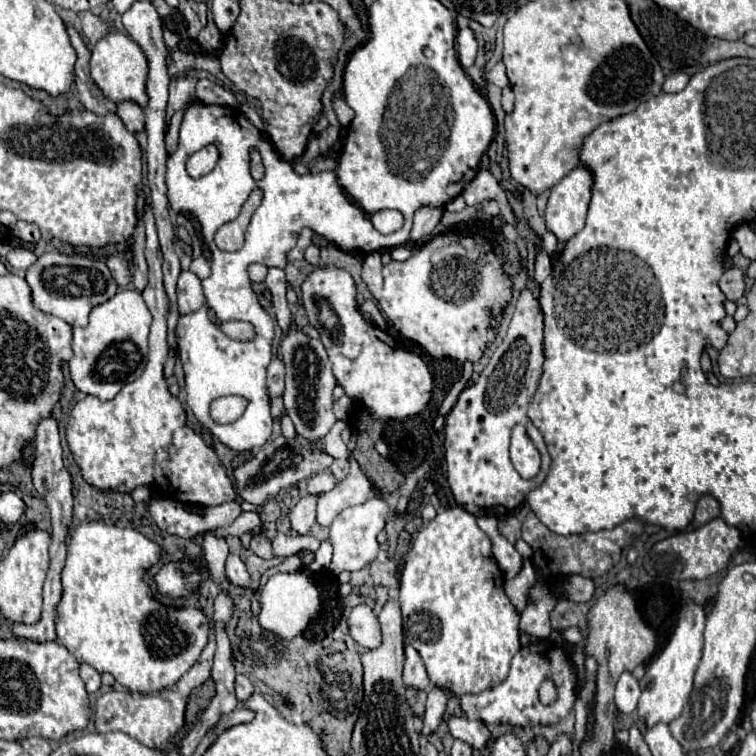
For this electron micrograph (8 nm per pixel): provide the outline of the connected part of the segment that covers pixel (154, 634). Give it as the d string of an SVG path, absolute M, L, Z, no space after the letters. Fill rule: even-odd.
M99 521L79 525L67 545L67 561L61 573L63 597L57 605L57 635L79 663L89 663L99 673L109 671L115 681L131 691L155 693L173 685L199 659L209 639L207 617L197 609L171 609L151 599L143 583L145 571L159 559L161 547L135 529L119 529Z

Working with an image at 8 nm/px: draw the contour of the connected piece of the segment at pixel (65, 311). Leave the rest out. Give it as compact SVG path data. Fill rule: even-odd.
M43 253L35 265L27 269L25 281L33 291L35 305L49 315L65 319L73 327L85 327L89 323L89 313L95 305L105 303L117 293L117 283L113 281L105 261L89 259L81 255L63 253Z

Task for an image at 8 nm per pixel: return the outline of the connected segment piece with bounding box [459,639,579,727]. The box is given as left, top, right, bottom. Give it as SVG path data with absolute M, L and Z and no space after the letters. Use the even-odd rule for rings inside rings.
M539 639L539 641L519 649L519 653L511 661L509 675L499 685L485 689L477 695L467 693L467 695L459 697L459 703L461 703L461 709L467 719L481 719L487 725L511 725L511 727L551 725L553 727L553 725L561 723L573 709L577 691L579 691L579 679L577 679L575 667L569 661L565 649L551 639ZM545 679L555 681L555 685L559 689L559 699L549 707L541 705L541 701L537 697L537 689L539 689L541 681L545 681Z

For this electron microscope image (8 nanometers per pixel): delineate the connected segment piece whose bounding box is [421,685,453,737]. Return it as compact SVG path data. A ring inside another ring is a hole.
M433 685L433 689L429 691L429 697L427 697L427 709L425 709L425 717L423 717L423 729L421 729L423 737L429 737L437 731L439 723L443 721L447 701L451 697L453 697L453 693L447 687Z

